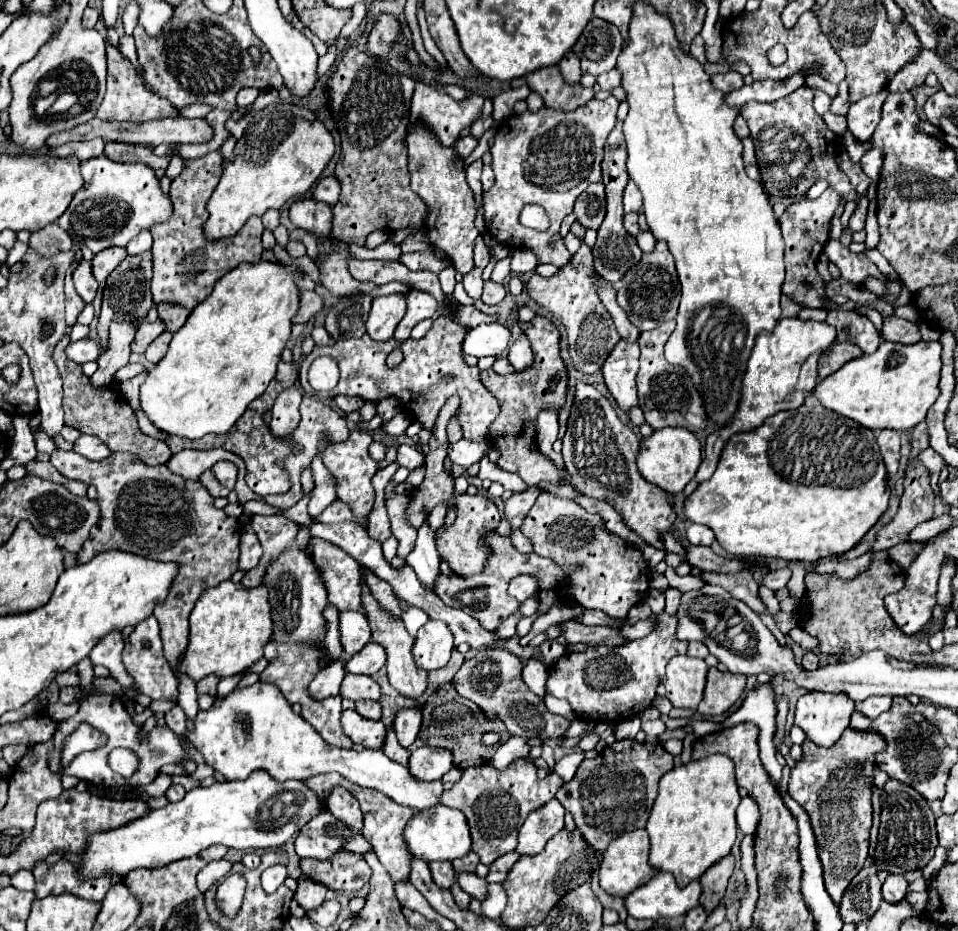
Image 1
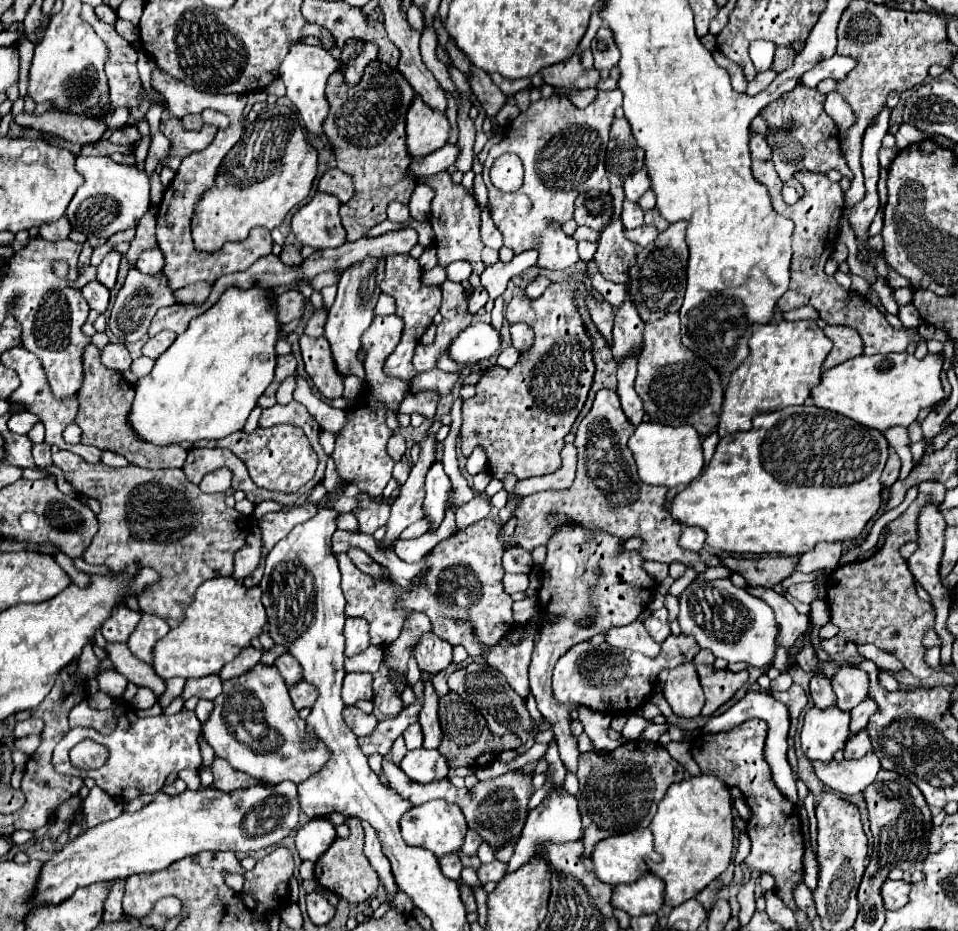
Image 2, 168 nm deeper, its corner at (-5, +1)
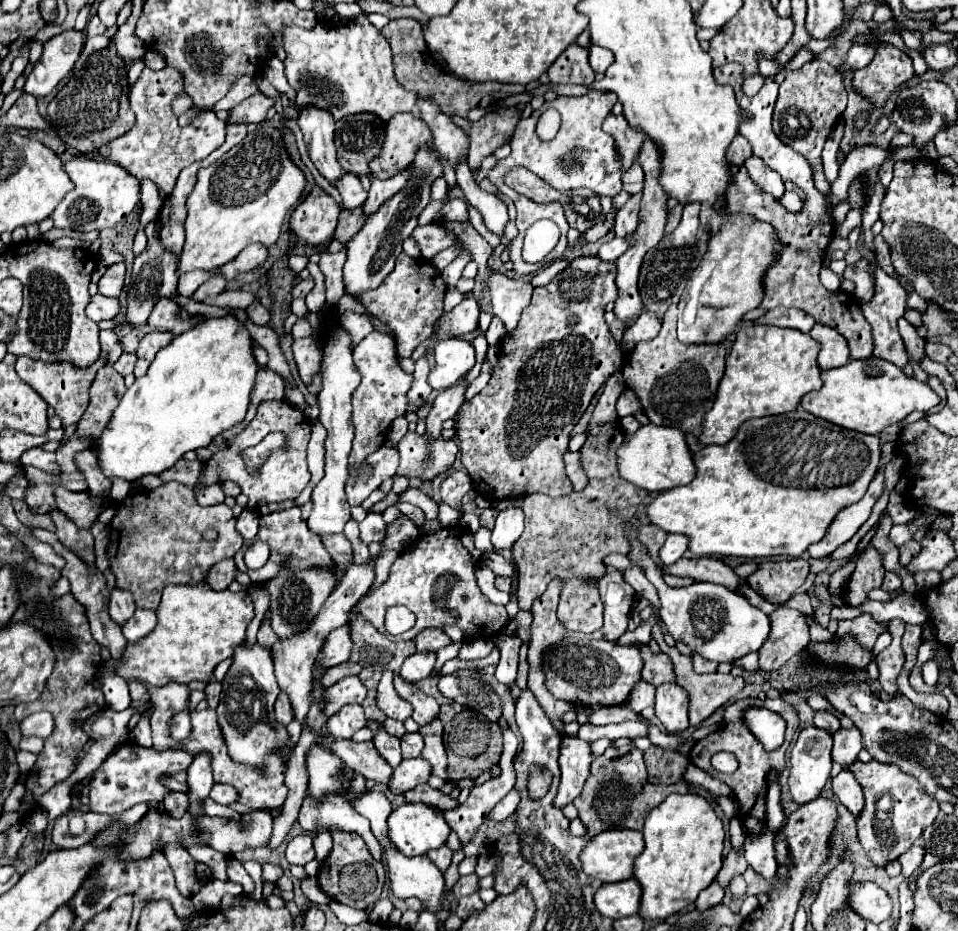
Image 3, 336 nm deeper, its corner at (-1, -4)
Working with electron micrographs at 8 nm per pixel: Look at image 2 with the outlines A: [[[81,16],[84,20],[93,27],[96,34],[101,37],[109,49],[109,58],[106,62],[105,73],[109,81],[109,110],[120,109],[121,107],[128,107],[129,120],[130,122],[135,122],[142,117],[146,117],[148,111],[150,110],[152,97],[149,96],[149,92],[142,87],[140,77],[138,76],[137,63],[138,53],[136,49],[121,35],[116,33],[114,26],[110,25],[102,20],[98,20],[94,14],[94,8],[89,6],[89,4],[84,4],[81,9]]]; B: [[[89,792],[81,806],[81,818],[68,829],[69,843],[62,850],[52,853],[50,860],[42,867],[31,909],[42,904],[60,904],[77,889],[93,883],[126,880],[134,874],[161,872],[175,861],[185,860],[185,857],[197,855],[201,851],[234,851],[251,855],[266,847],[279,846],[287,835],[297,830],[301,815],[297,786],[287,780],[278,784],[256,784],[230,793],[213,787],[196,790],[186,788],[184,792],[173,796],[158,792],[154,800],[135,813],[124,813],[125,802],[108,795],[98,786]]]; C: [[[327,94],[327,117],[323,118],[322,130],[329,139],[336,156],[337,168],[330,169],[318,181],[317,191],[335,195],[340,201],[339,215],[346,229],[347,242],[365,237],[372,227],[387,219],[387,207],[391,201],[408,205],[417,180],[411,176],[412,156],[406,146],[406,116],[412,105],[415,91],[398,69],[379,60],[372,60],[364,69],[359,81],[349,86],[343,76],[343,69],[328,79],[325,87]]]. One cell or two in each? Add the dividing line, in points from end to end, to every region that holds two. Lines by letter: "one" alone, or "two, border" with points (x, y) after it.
A: one
B: two, border (123, 812), (114, 818), (87, 828), (69, 841)
C: two, border (336, 168), (345, 172), (353, 184), (353, 195), (341, 204)

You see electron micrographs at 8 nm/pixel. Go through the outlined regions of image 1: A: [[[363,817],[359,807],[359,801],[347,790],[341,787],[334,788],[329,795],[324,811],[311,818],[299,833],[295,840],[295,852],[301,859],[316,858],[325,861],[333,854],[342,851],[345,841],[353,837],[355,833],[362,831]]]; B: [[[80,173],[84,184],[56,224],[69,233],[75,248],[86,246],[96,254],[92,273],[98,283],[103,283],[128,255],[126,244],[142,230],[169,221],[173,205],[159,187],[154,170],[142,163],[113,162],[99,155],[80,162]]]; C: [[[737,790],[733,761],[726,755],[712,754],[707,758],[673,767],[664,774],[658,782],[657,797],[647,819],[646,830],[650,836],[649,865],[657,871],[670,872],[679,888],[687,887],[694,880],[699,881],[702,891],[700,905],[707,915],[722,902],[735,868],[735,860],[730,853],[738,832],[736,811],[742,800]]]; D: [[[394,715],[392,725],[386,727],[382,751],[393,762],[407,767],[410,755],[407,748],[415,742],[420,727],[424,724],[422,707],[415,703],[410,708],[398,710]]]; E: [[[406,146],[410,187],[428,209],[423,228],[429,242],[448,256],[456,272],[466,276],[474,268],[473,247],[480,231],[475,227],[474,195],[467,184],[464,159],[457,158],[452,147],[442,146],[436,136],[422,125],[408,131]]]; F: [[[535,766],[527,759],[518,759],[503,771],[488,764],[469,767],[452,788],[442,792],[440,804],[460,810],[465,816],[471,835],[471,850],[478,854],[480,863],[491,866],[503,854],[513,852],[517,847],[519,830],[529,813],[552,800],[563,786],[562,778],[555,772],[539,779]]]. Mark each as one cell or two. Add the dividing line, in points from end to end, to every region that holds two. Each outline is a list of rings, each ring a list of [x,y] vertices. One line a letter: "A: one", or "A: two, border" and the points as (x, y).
A: two, border (325, 809), (340, 819), (354, 833)
B: two, border (124, 247), (113, 245), (110, 248), (101, 250), (96, 255)
C: two, border (729, 853), (713, 863), (700, 876), (699, 880)
D: two, border (392, 725), (397, 741), (406, 749)
E: one
F: one

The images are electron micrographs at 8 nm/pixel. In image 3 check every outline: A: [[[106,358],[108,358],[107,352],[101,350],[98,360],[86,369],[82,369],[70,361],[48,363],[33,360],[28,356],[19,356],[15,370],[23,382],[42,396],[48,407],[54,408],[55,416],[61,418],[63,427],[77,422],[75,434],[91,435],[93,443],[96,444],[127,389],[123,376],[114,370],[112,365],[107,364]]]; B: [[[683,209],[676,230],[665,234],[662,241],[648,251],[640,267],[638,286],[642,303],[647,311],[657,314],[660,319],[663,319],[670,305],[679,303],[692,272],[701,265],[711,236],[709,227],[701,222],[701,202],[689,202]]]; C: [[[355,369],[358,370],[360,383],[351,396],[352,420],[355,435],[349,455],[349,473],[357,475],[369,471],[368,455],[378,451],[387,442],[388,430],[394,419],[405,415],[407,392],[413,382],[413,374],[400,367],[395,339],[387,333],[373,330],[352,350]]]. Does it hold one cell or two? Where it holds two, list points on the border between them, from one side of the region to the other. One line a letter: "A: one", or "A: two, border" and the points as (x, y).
A: two, border (107, 364), (93, 377), (88, 389), (88, 403), (77, 423)
B: one
C: one

